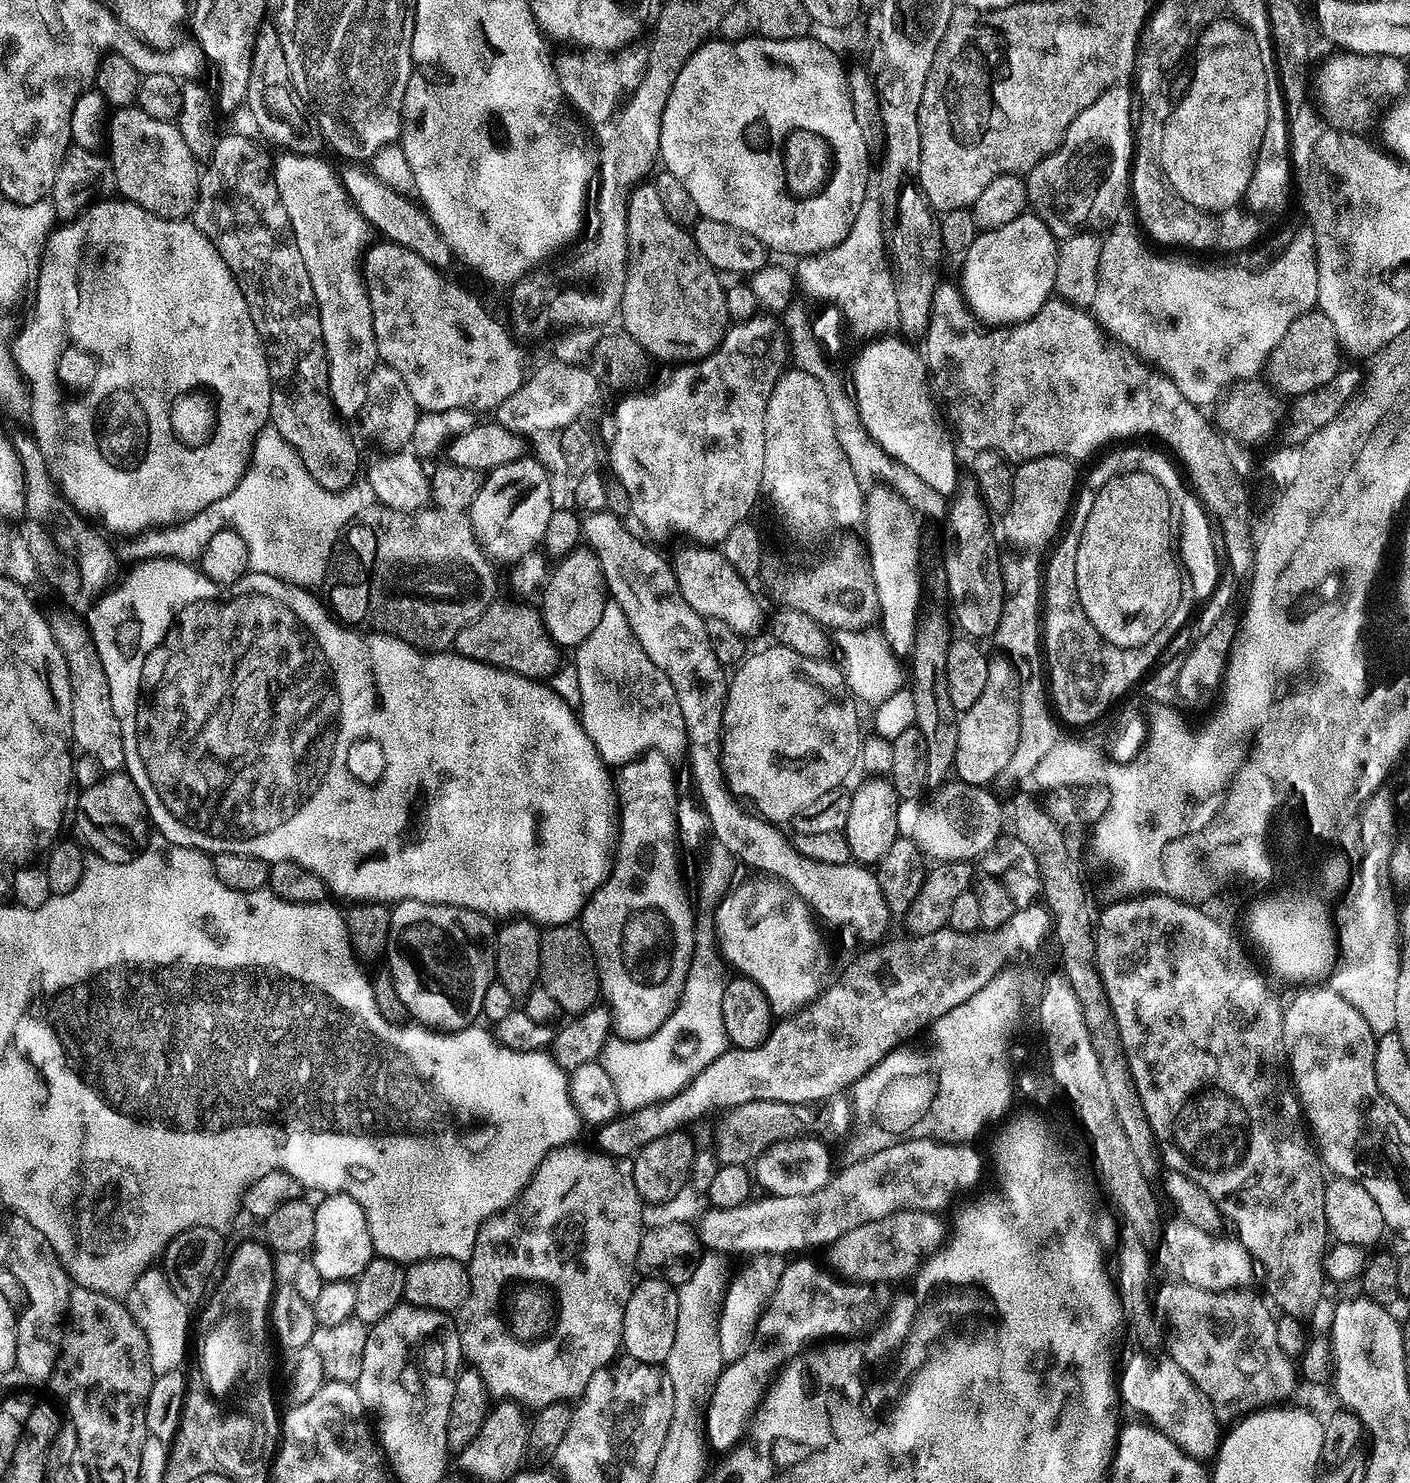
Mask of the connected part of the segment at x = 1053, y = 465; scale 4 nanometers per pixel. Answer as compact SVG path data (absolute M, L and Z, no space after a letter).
M1039 456L1023 461L1013 471L1012 501L1002 513L1002 520L1004 536L1014 547L1024 552L1032 552L1035 548L1047 549L1061 535L1078 488L1076 468L1077 465L1064 456Z

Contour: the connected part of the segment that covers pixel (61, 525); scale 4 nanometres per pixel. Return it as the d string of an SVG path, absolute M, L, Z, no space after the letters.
M26 434L22 440L15 441L16 453L22 462L22 470L24 471L24 511L28 520L38 522L50 535L54 538L54 542L58 542L58 546L63 552L71 554L76 559L78 566L78 574L82 574L82 593L85 597L93 596L99 598L103 596L110 588L117 583L116 576L116 556L118 560L118 552L108 545L109 537L105 535L99 527L93 526L85 517L77 512L76 508L64 496L60 494L59 487L53 483L52 476L48 473L46 460L42 458L42 450L36 444L35 439L31 435Z

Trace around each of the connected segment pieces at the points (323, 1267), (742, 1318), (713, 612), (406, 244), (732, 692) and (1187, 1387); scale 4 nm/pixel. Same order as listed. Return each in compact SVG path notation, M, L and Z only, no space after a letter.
M341 1192L325 1195L321 1204L315 1205L314 1242L310 1249L310 1259L318 1266L325 1282L330 1280L355 1281L356 1277L366 1270L374 1255L370 1226L364 1208Z
M756 1254L740 1273L733 1275L724 1292L724 1305L720 1307L719 1345L722 1346L722 1358L731 1362L742 1358L752 1341L752 1335L760 1315L768 1307L774 1290L778 1290L778 1282L786 1267L786 1260L780 1254Z
M687 546L674 556L674 567L678 578L678 590L682 590L682 598L690 602L690 606L698 615L705 618L722 618L730 630L738 635L751 638L760 631L765 631L766 614L755 596L753 585L748 584L738 574L730 562L726 562L723 551L712 546Z
M358 164L345 165L341 169L341 180L348 197L354 202L357 210L366 218L369 227L384 234L391 243L400 244L406 249L412 249L426 262L435 268L447 269L448 263L453 263L454 257L446 242L438 234L431 218L421 205L413 202L405 193L395 191L392 187L382 183L369 169Z
M773 643L772 648L764 648L761 652L745 655L744 661L731 673L728 682L728 697L724 707L724 734L722 736L722 770L728 783L728 788L738 797L743 798L763 819L772 821L777 826L787 825L804 806L809 806L828 790L845 783L847 776L851 774L856 759L860 756L860 716L856 713L857 701L848 690L848 684L844 681L843 671L831 664L831 659L815 660L812 657L803 657L794 650L784 648L783 645Z
M1136 1356L1128 1365L1123 1365L1122 1373L1118 1378L1118 1391L1125 1405L1128 1404L1136 1412L1145 1412L1152 1427L1157 1428L1170 1442L1177 1444L1187 1456L1199 1462L1208 1462L1220 1451L1220 1441L1222 1439L1222 1422L1214 1414L1214 1406L1210 1406L1210 1398L1194 1386L1190 1374L1178 1366L1171 1358L1163 1358L1155 1364L1152 1360L1147 1360L1144 1356Z

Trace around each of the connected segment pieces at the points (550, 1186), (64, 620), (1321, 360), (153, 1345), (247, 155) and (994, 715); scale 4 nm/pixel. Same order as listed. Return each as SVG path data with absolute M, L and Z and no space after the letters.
M576 1142L564 1144L561 1148L553 1148L546 1153L542 1163L537 1166L536 1173L532 1175L532 1181L520 1191L520 1197L504 1211L497 1212L495 1216L484 1221L476 1235L472 1257L466 1262L470 1282L468 1297L454 1316L460 1339L460 1355L467 1363L468 1360L472 1363L469 1364L471 1371L480 1375L489 1397L515 1402L528 1410L539 1410L551 1404L579 1400L597 1370L608 1367L617 1359L624 1338L624 1307L634 1287L632 1275L637 1275L638 1272L638 1246L646 1231L646 1205L640 1199L638 1186L634 1186L632 1160L622 1156L607 1156L602 1151L593 1150L591 1147L579 1148L578 1145Z
M60 612L50 620L52 633L62 650L62 658L66 658L66 670L70 678L72 691L72 739L71 743L86 756L92 756L94 762L105 772L118 772L124 768L124 747L122 746L122 730L118 726L118 718L114 718L114 706L110 702L110 682L106 682L106 670L102 670L102 658L98 658L98 650L94 646L92 636L88 632L87 623L68 612Z
M1318 310L1307 312L1292 323L1282 342L1278 342L1276 349L1269 354L1266 365L1267 383L1277 393L1285 392L1288 398L1304 396L1332 381L1342 367L1340 356L1342 357L1342 349L1330 318Z
M156 1266L147 1268L138 1278L138 1282L134 1282L134 1286L129 1290L126 1303L134 1322L140 1327L142 1334L146 1334L146 1346L150 1354L150 1366L153 1373L161 1376L166 1374L166 1370L181 1367L185 1363L184 1355L188 1352L188 1312L190 1308L178 1299L178 1294L174 1294L174 1290L170 1290L170 1282L163 1270Z
M224 136L216 141L212 157L203 165L196 205L190 217L193 224L218 250L222 262L234 274L242 298L246 298L246 310L254 318L254 330L258 330L264 344L264 353L270 370L270 424L294 446L302 466L310 470L310 478L331 492L347 492L353 487L360 472L360 452L344 429L345 421L338 415L330 398L328 359L322 338L322 322L314 298L314 286L310 286L310 274L306 274L306 262L298 254L298 246L292 237L290 218L286 218L286 206L278 198L274 160L267 147L259 148L248 136Z
M1008 658L993 659L988 665L989 677L982 698L970 706L960 717L958 726L958 750L954 776L961 784L988 786L995 781L1003 767L1010 762L1019 736L1019 692L1016 670Z

